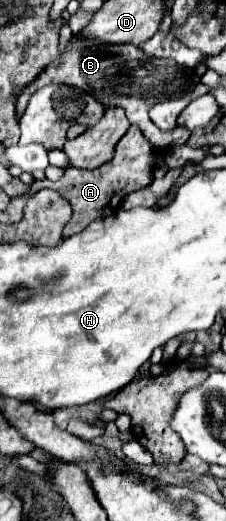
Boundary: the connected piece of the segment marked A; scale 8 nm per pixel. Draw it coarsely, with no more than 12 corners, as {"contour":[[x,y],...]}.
{"contour":[[131,125],[97,169],[65,169],[55,189],[71,203],[63,237],[105,219],[153,181],[155,149]]}

